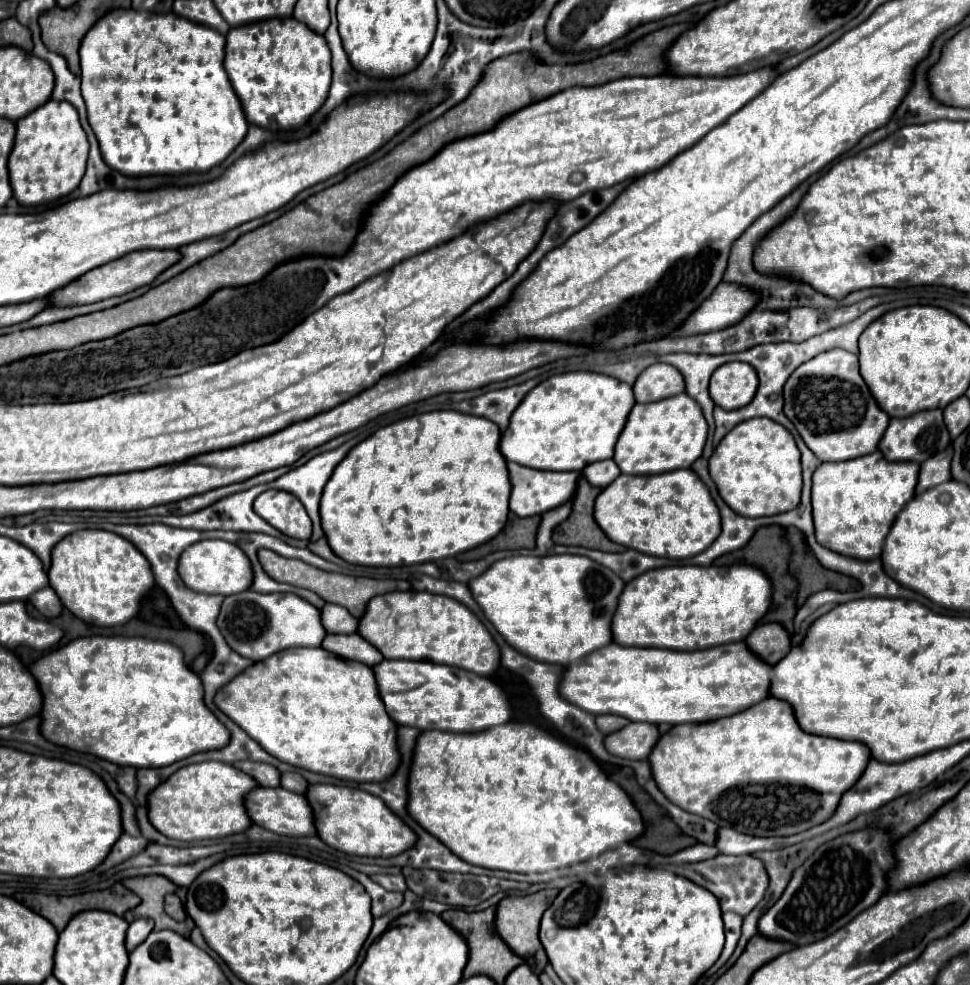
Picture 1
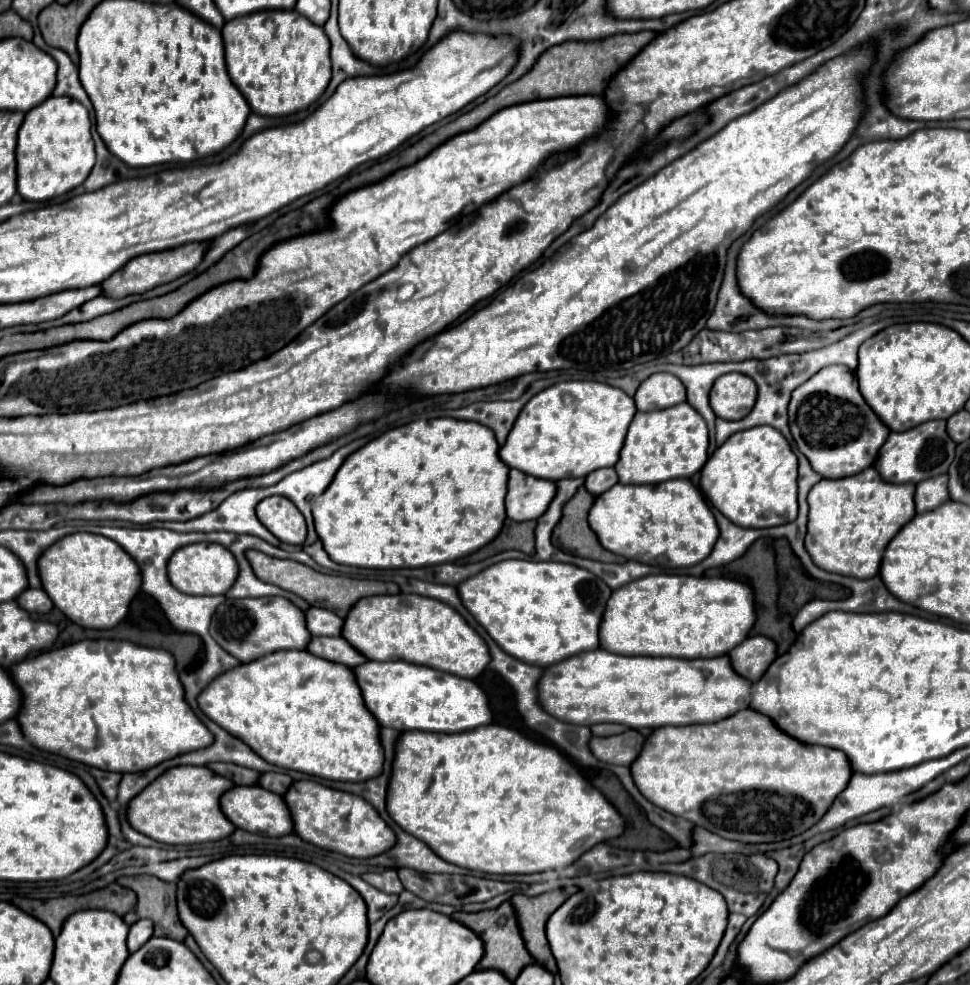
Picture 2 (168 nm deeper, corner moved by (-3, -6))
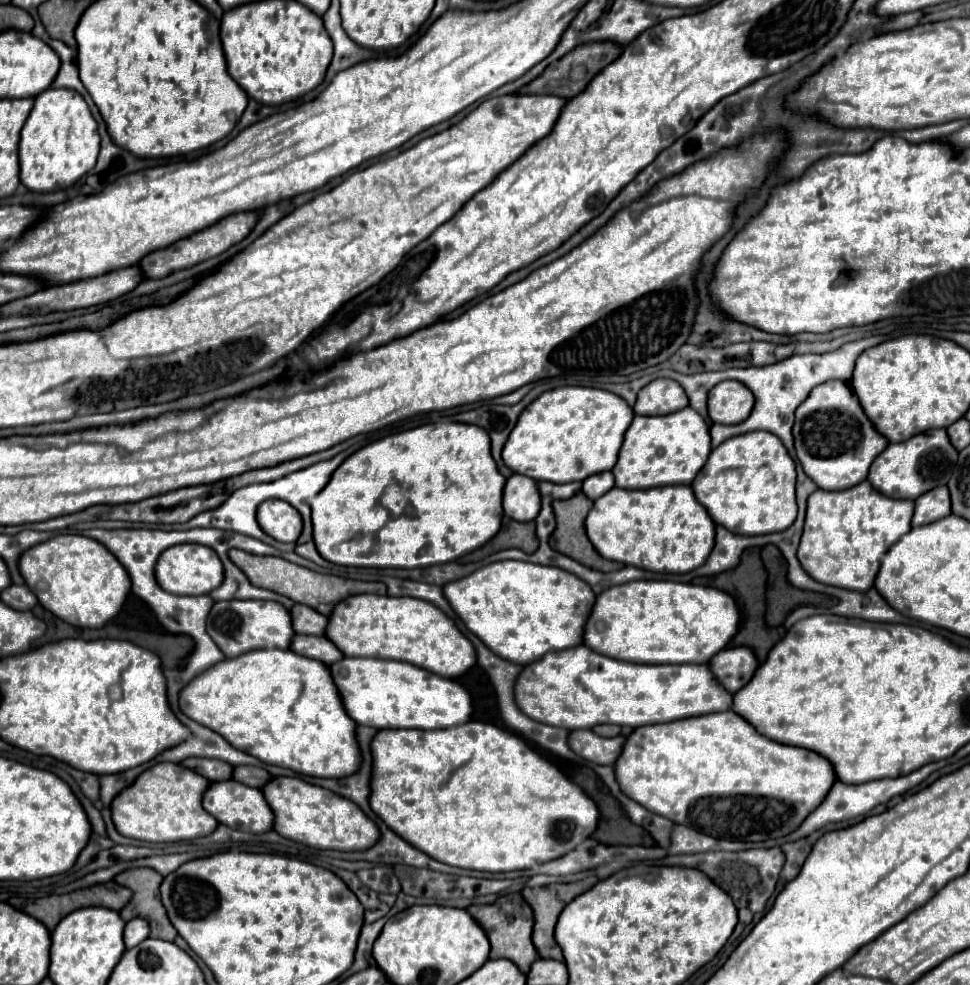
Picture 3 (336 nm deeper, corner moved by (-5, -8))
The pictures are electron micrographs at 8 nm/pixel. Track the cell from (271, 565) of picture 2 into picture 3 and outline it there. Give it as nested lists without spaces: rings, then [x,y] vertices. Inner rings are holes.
[[[230,549],[228,551],[230,561],[248,577],[248,581],[256,587],[262,589],[270,589],[278,595],[284,595],[288,599],[292,599],[294,603],[304,603],[312,609],[316,609],[318,613],[324,613],[326,617],[332,613],[332,607],[350,597],[350,595],[358,595],[358,593],[386,593],[386,585],[384,583],[366,583],[366,581],[354,581],[354,579],[342,579],[342,577],[334,577],[334,575],[320,575],[312,569],[300,567],[296,563],[290,563],[286,559],[280,557],[260,557],[260,555],[252,555],[240,549]]]

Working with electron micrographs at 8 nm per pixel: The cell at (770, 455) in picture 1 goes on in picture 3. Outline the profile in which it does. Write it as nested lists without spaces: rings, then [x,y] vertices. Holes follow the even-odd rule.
[[[752,431],[726,439],[722,445],[712,449],[706,465],[692,481],[692,489],[696,499],[706,507],[716,525],[722,525],[736,535],[766,535],[784,531],[794,523],[796,519],[794,483],[796,483],[794,461],[784,449],[782,441],[768,431]]]

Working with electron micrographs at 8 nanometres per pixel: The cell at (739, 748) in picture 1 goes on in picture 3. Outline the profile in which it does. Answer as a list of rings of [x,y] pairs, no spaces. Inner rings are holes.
[[[722,711],[722,713],[710,713],[710,715],[700,715],[700,717],[688,717],[688,719],[680,719],[680,721],[672,721],[672,723],[660,723],[660,725],[644,725],[644,727],[636,727],[624,741],[622,753],[614,763],[614,773],[618,779],[620,789],[632,797],[636,803],[640,803],[642,807],[648,807],[650,811],[668,817],[670,821],[678,823],[678,825],[686,825],[692,827],[704,835],[710,835],[714,839],[730,839],[730,841],[766,841],[766,839],[776,839],[776,837],[784,837],[788,833],[792,833],[792,829],[796,829],[804,817],[808,817],[810,809],[816,809],[816,805],[820,805],[820,801],[824,799],[824,793],[828,793],[828,785],[832,785],[832,781],[836,781],[834,777],[834,769],[830,765],[828,759],[824,759],[822,755],[804,749],[804,747],[792,747],[792,745],[782,745],[776,743],[768,737],[762,737],[760,733],[756,733],[756,729],[746,723],[740,715],[732,713],[732,711]]]

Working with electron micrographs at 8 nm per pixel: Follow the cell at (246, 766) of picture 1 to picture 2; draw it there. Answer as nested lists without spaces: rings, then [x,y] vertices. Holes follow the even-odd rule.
[[[212,763],[208,767],[212,771],[216,771],[218,775],[230,779],[234,785],[236,783],[240,783],[240,785],[258,785],[258,779],[260,779],[258,771],[252,771],[252,769],[246,769],[246,767],[238,767],[238,765],[232,765],[232,763]]]

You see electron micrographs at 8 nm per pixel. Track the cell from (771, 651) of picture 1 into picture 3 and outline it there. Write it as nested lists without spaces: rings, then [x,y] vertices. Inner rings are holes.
[[[732,647],[732,649],[722,649],[720,653],[716,653],[708,661],[708,667],[720,687],[724,687],[730,693],[736,693],[742,685],[750,681],[752,673],[758,667],[758,661],[752,649]]]

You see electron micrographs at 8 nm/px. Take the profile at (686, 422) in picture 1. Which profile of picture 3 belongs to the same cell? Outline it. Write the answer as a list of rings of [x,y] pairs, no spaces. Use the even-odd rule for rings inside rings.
[[[680,409],[662,417],[636,415],[624,435],[618,461],[612,469],[616,487],[648,489],[660,485],[690,485],[710,455],[710,433],[704,419],[692,409]]]

